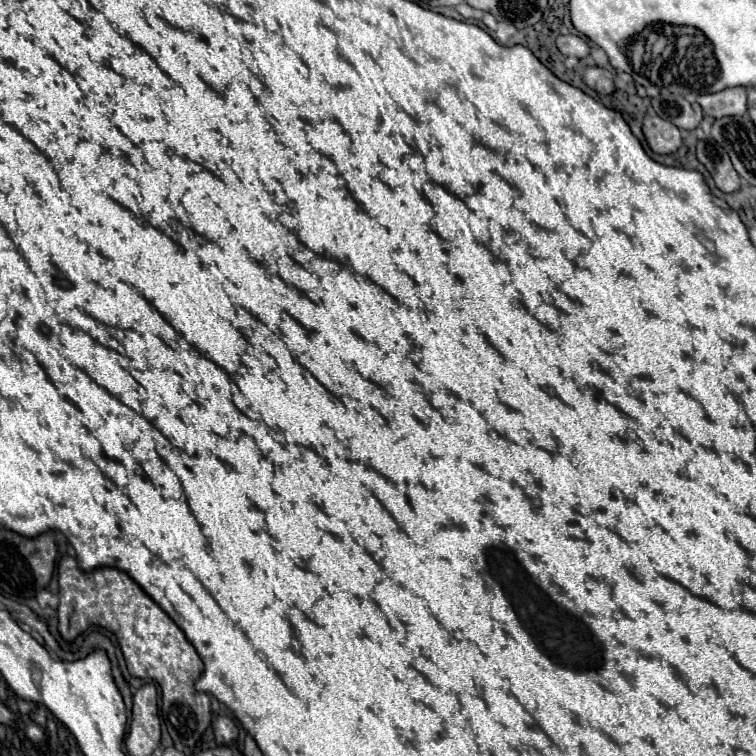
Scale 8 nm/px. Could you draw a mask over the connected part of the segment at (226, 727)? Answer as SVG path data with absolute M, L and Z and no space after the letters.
M218 716L212 726L214 726L214 736L216 736L218 744L230 744L238 736L238 728L236 728L234 720L228 716Z

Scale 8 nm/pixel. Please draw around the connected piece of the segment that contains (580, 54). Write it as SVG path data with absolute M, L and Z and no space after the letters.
M558 36L556 46L564 56L576 56L576 58L586 58L590 54L590 46L580 38L580 36Z

